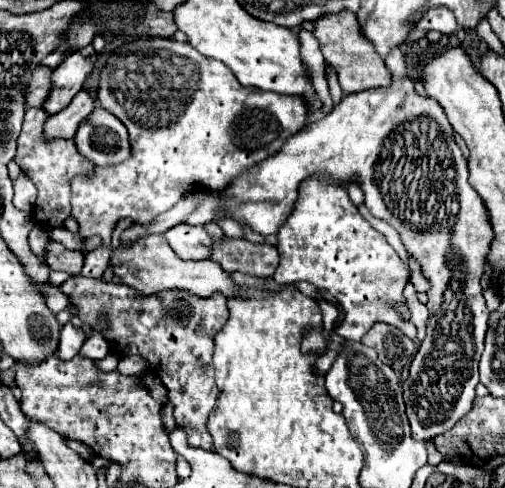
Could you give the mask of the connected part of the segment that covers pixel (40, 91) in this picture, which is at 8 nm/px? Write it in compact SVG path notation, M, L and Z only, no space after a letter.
M38 65L36 71L30 77L28 83L28 93L26 93L26 103L28 107L42 107L44 101L50 95L50 87L52 87L52 69L46 65Z

